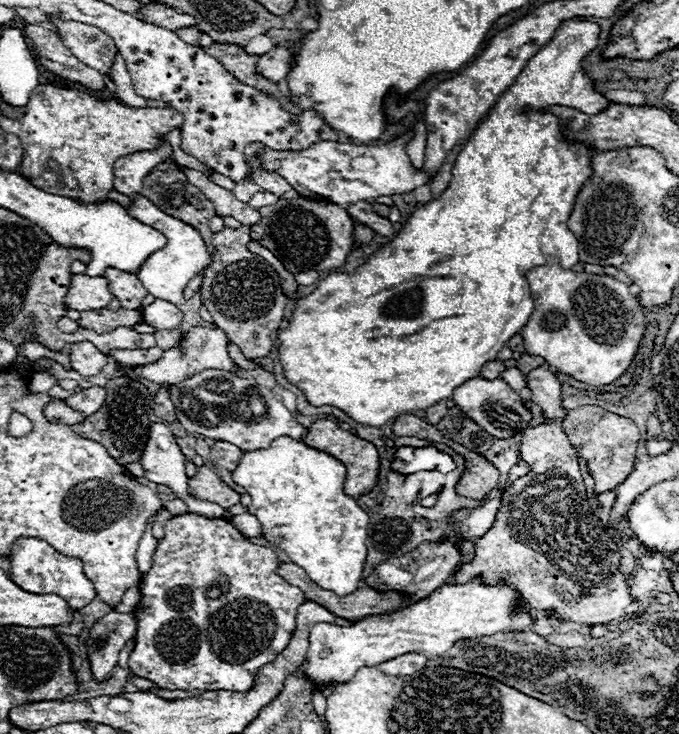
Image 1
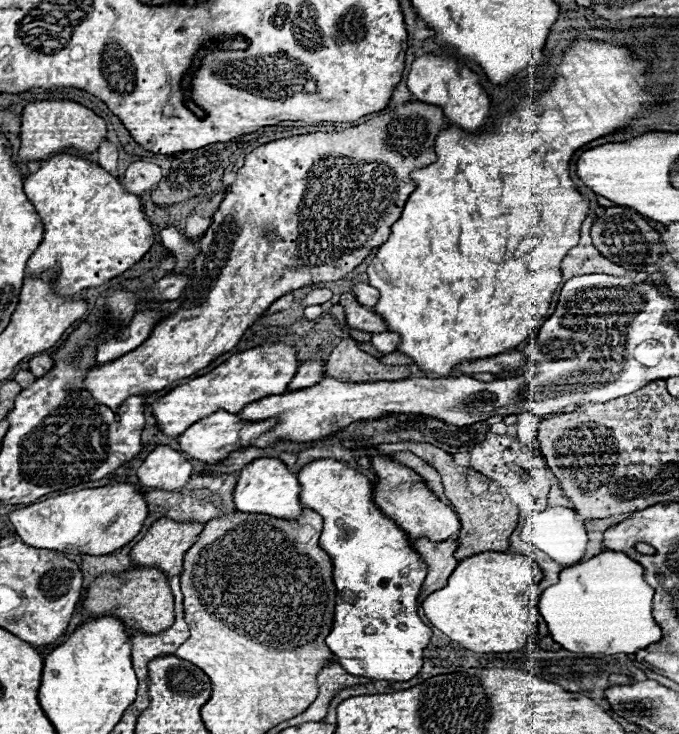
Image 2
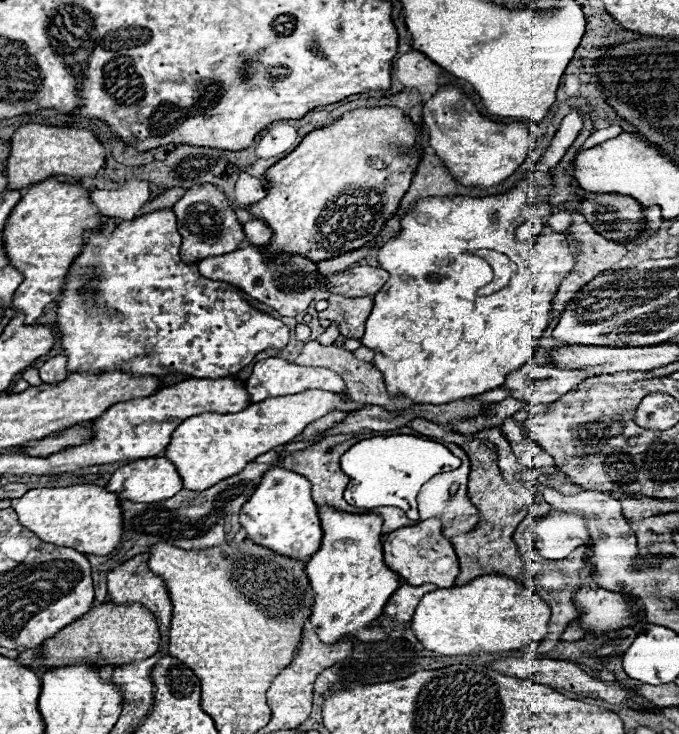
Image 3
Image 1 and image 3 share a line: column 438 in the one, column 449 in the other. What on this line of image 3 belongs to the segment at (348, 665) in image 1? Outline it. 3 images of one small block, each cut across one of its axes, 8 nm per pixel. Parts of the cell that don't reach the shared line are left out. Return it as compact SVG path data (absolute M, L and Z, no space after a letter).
M484 574L464 586L438 588L422 596L412 630L426 650L444 656L462 656L474 652L506 652L530 642L542 642L548 634L550 608L530 588L502 574Z

